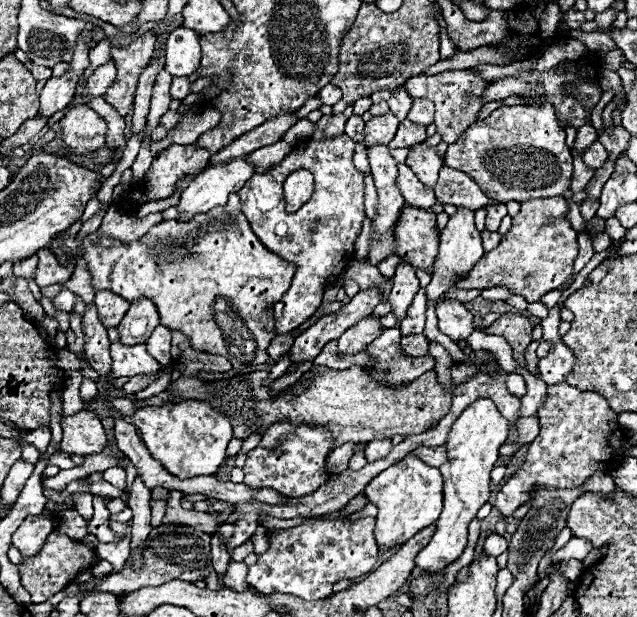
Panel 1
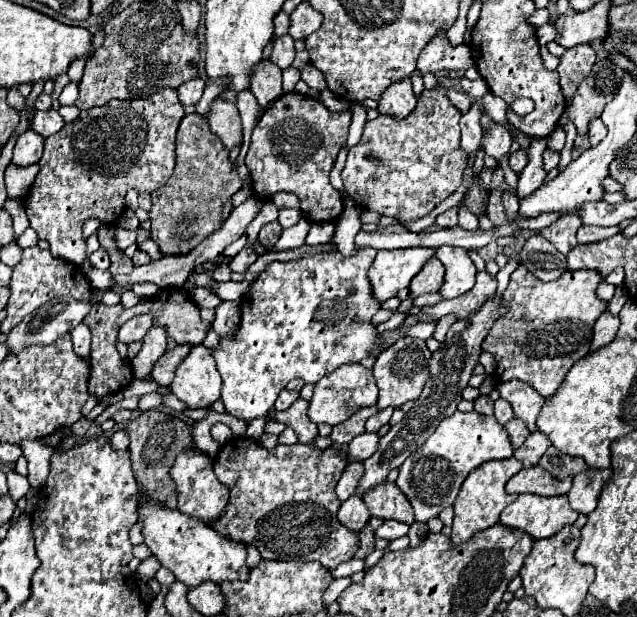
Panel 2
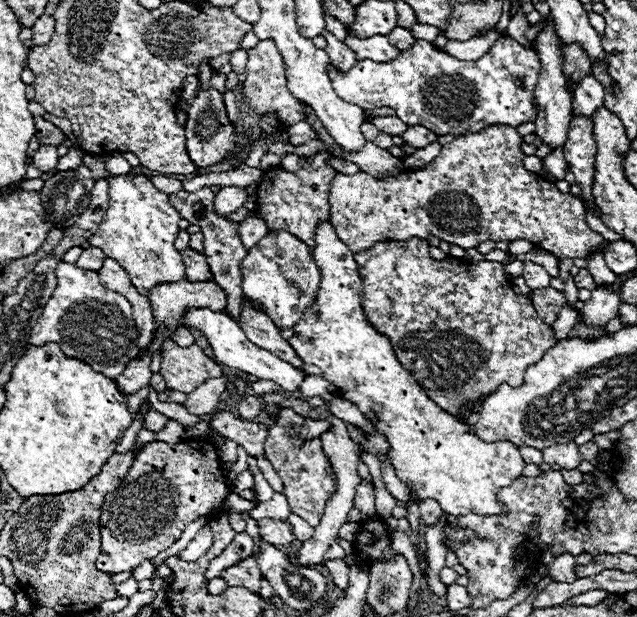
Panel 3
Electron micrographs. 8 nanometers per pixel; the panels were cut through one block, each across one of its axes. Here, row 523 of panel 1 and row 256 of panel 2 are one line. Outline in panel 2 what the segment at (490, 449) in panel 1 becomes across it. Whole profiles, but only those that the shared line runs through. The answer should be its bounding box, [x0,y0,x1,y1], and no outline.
[436,246,476,298]

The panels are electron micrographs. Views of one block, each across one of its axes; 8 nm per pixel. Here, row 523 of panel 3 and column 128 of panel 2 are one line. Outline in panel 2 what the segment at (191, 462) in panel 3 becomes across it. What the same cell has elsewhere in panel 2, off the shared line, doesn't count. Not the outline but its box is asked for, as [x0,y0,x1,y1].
[26,88,184,266]

